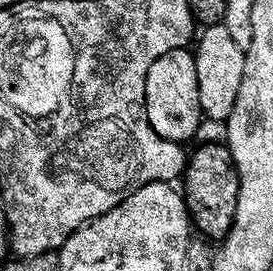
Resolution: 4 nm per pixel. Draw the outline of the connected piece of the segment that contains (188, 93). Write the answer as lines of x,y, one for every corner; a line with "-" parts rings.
190,48
165,51
161,59
149,67
149,75
145,79
145,99
147,100
147,118
166,141
187,143
187,140
199,129
199,121
204,120
201,103
197,95
197,67
195,55

